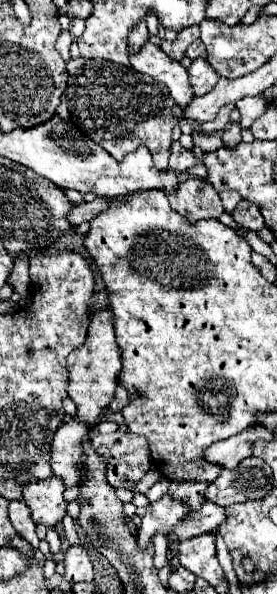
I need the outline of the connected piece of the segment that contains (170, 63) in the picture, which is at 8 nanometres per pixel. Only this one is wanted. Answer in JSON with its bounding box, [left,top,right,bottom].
[129,42,195,108]

